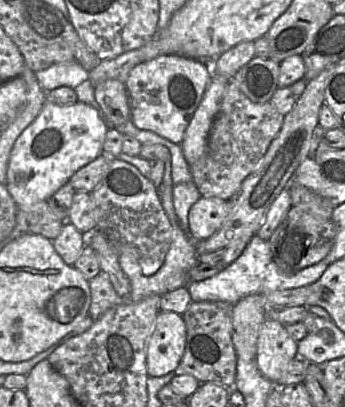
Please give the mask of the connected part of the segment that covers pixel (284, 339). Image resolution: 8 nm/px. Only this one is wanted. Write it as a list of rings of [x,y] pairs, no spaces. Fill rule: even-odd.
[[[268,317],[260,328],[257,341],[255,364],[258,370],[275,384],[285,367],[297,358],[297,344],[284,325]]]

